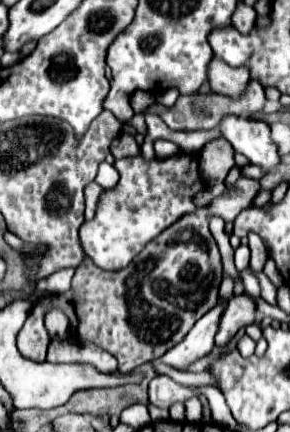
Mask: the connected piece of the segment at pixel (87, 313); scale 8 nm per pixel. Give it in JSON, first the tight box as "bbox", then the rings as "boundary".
{"bbox":[17,176,259,374],"boundary":[[[241,176],[235,184],[231,184],[231,186],[227,184],[219,198],[215,198],[211,204],[207,204],[203,208],[197,208],[193,214],[185,214],[183,218],[179,218],[165,232],[161,232],[161,236],[157,236],[153,242],[149,242],[149,246],[145,246],[145,250],[141,254],[137,254],[137,258],[123,270],[107,272],[107,270],[101,270],[99,266],[93,266],[93,262],[89,262],[89,258],[85,258],[83,264],[75,268],[73,286],[69,292],[53,294],[53,298],[47,298],[45,304],[35,304],[31,308],[29,318],[25,320],[23,328],[17,334],[19,352],[29,360],[45,362],[45,352],[48,350],[51,338],[43,326],[43,316],[45,316],[47,306],[53,304],[67,314],[67,318],[71,322],[71,338],[75,338],[75,340],[89,338],[97,346],[111,352],[119,360],[121,374],[131,374],[135,368],[149,364],[149,362],[153,362],[153,358],[159,358],[161,354],[165,354],[169,350],[169,346],[175,346],[177,342],[181,342],[181,338],[185,338],[185,334],[191,330],[193,322],[197,322],[197,318],[201,318],[201,314],[207,314],[217,304],[217,298],[219,298],[223,266],[221,266],[219,248],[209,232],[209,216],[221,216],[221,218],[225,218],[225,222],[233,222],[237,218],[237,214],[251,204],[251,200],[257,192],[259,192],[259,180],[253,180],[253,178]]]}

